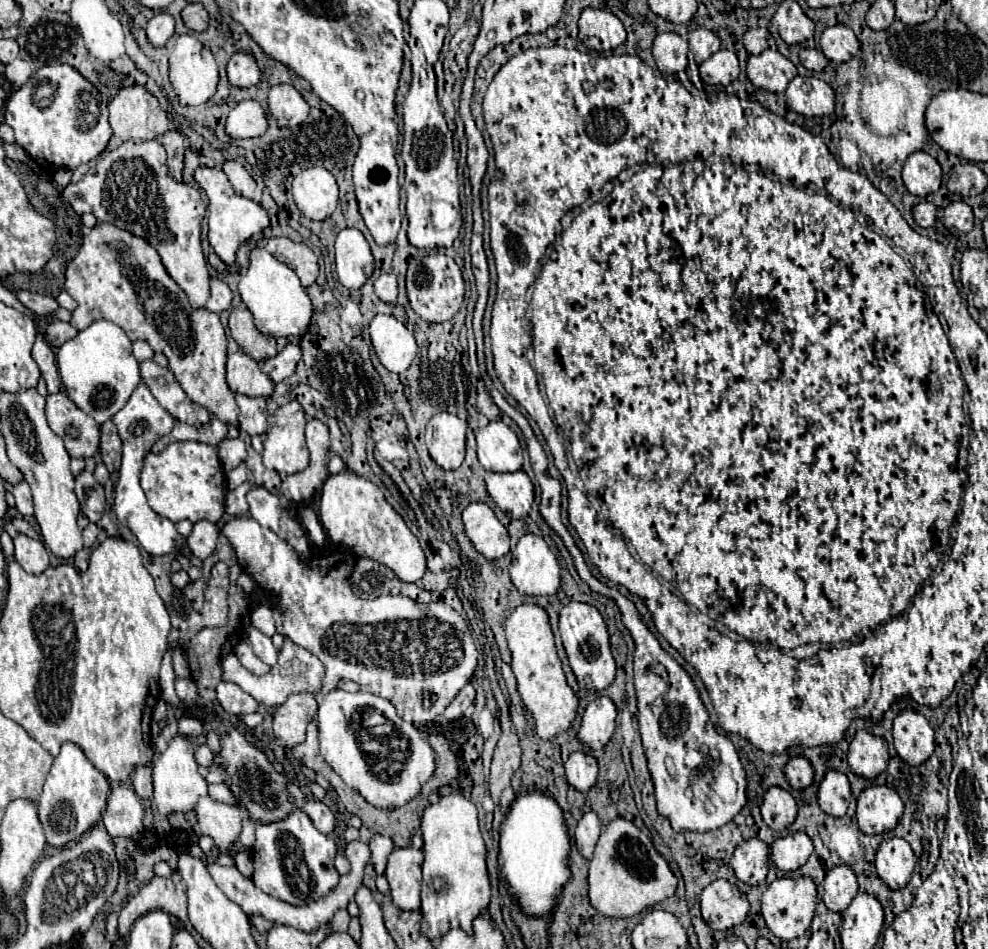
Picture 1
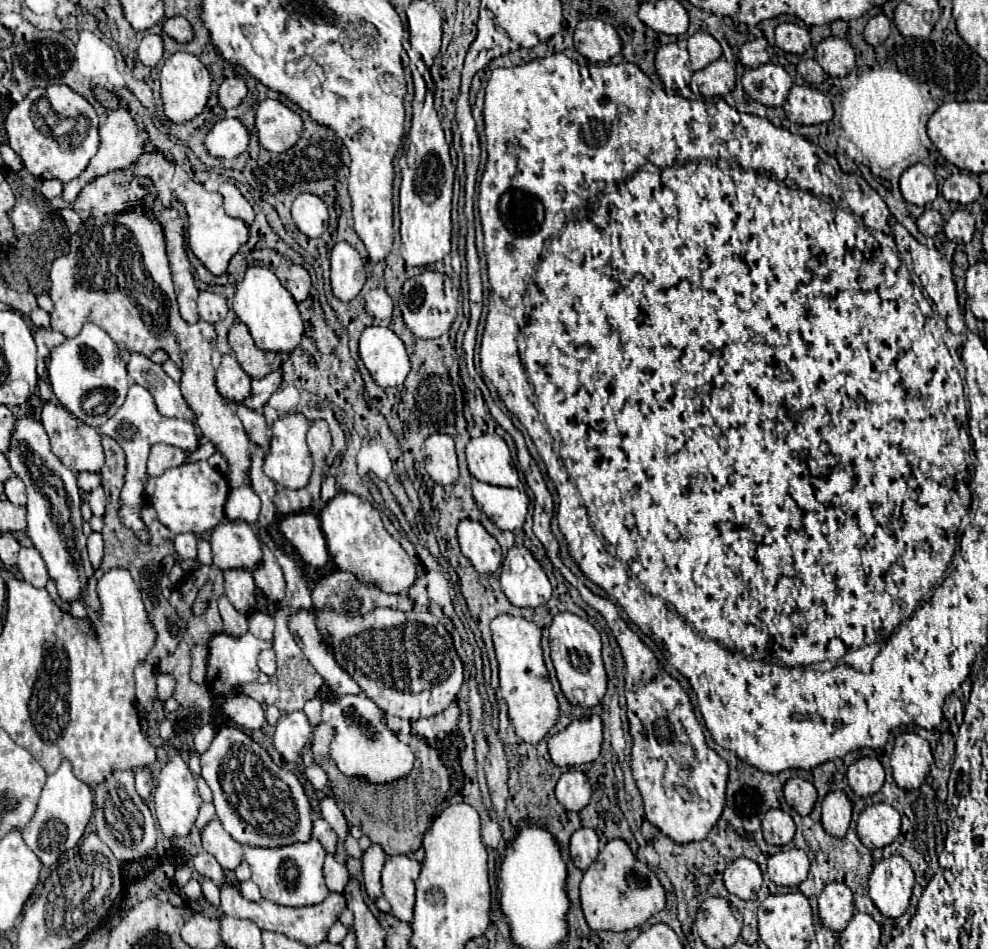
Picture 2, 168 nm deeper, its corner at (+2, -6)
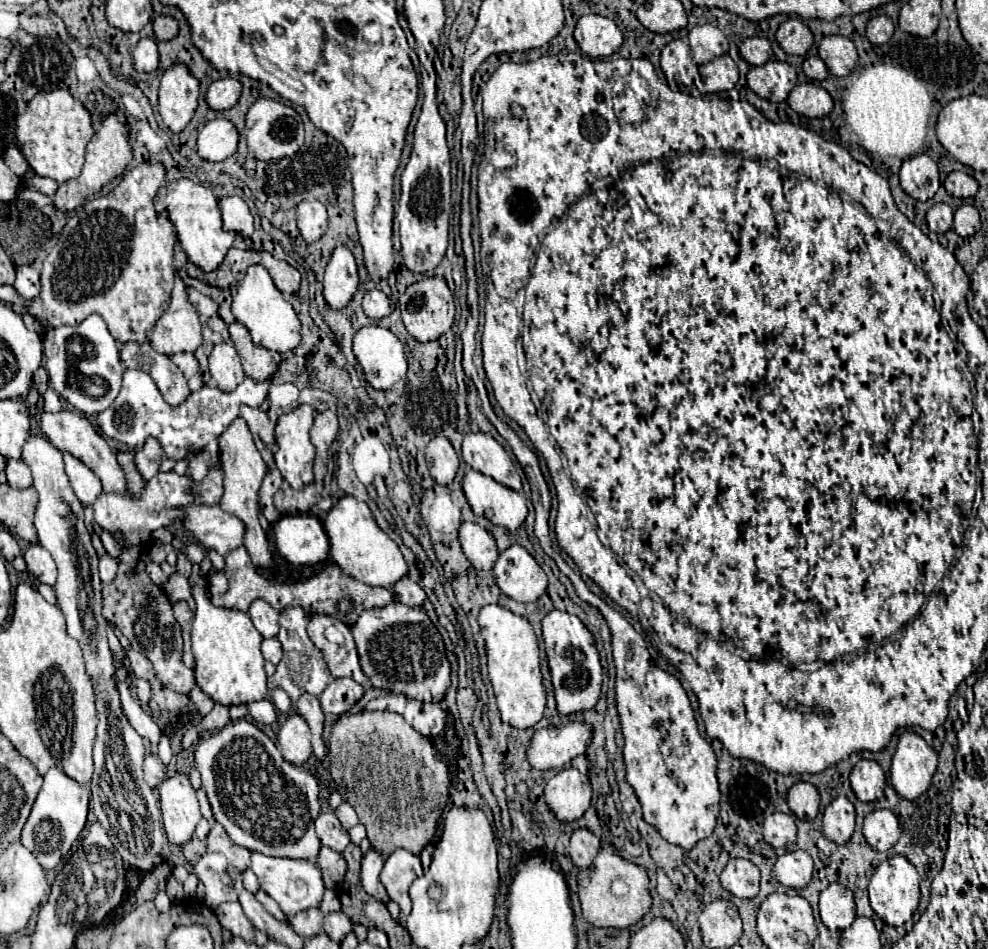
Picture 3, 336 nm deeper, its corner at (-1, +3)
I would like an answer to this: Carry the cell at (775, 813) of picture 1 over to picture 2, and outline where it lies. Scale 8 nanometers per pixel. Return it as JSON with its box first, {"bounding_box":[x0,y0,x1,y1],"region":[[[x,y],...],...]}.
{"bounding_box":[761,808,795,846],"region":[[[781,808],[767,810],[761,828],[763,828],[765,842],[767,844],[775,844],[775,846],[785,846],[795,836],[795,822],[793,822],[793,818]]]}

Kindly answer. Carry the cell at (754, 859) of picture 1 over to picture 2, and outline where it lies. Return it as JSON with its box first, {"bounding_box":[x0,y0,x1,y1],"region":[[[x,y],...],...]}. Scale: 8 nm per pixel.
{"bounding_box":[725,858,763,900],"region":[[[737,858],[733,860],[727,868],[725,868],[725,888],[743,898],[743,900],[755,900],[757,892],[761,888],[763,876],[761,876],[761,868],[757,866],[757,862],[753,862],[751,858]]]}

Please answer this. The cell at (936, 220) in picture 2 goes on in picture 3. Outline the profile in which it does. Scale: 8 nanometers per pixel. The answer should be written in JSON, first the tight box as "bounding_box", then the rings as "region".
{"bounding_box":[926,203,954,233],"region":[[[936,203],[926,215],[928,229],[934,233],[946,233],[952,229],[952,217],[954,217],[954,211],[950,209],[950,205]]]}

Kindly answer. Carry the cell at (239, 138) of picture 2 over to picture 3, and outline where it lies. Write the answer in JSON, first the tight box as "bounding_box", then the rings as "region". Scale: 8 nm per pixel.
{"bounding_box":[196,117,238,163],"region":[[[218,117],[214,121],[208,121],[204,129],[198,133],[196,153],[204,161],[218,163],[234,155],[236,145],[238,145],[238,131],[234,123],[224,117]]]}

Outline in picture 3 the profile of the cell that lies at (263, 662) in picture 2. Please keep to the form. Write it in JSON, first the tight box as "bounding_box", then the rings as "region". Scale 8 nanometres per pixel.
{"bounding_box":[262,637,282,665],"region":[[[270,637],[262,641],[262,655],[266,661],[272,661],[274,665],[282,659],[282,645],[278,641],[278,637]]]}

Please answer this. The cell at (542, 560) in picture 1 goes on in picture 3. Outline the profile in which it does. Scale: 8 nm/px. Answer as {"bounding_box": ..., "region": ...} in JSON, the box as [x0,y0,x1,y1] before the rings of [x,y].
{"bounding_box":[492,545,548,603],"region":[[[512,545],[504,553],[500,553],[492,573],[502,593],[518,603],[536,601],[548,585],[542,567],[520,545]]]}

